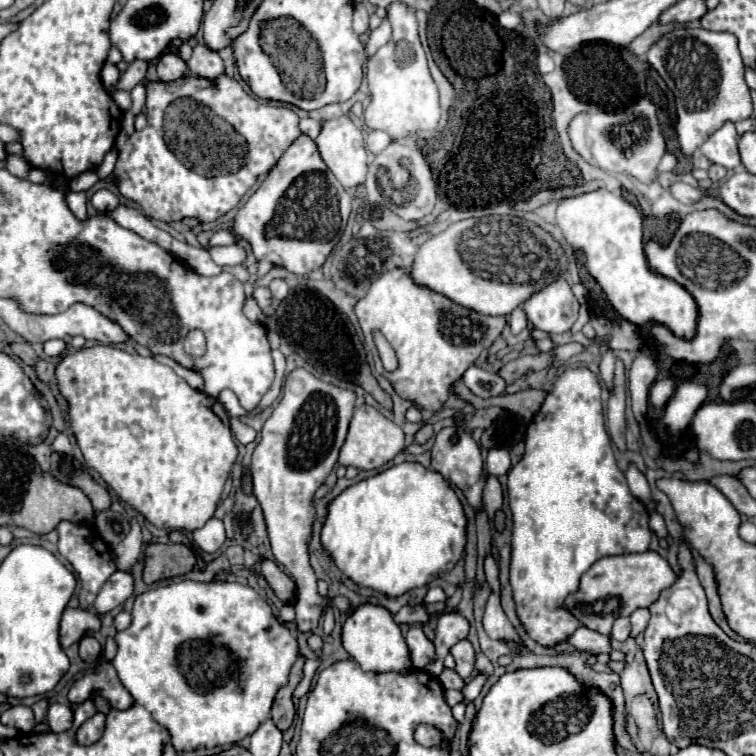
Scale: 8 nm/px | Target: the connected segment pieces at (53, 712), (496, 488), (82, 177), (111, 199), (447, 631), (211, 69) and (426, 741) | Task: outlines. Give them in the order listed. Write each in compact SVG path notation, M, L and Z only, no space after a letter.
M50 704L48 708L48 726L52 732L64 732L72 724L72 708L66 704Z
M488 476L488 482L484 486L484 494L482 494L482 500L484 500L484 508L486 508L486 514L488 518L492 520L496 510L502 508L503 504L503 491L500 482L496 476Z
M95 171L84 172L70 181L69 188L71 191L87 191L99 180Z
M101 189L97 191L91 198L92 205L100 212L114 210L119 204L119 198L108 189Z
M446 612L438 618L438 626L436 626L436 638L434 638L436 658L434 662L424 668L428 674L432 676L440 676L440 672L444 670L444 656L450 652L450 648L464 640L468 636L470 624L464 616L456 614L456 612Z
M202 44L194 46L194 54L188 60L188 68L192 70L194 76L216 80L218 76L224 74L224 62L216 52L208 52Z
M420 726L416 730L416 740L424 746L444 746L444 736L440 736L436 728L428 728L428 726Z

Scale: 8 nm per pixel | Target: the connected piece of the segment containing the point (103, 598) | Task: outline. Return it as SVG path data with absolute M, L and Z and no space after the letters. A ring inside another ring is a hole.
M114 572L110 576L110 580L104 584L104 588L100 590L100 594L94 602L94 610L98 614L108 614L110 610L120 606L130 596L132 596L132 576L130 576L130 572Z

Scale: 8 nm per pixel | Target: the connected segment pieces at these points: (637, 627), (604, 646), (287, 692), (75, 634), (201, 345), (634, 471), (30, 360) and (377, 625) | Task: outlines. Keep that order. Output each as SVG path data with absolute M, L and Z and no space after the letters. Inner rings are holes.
M646 608L636 610L636 612L630 616L630 624L632 624L632 632L630 632L630 636L636 638L640 632L644 632L644 628L648 626L648 620L650 620L650 612L648 612Z
M586 626L578 628L578 630L568 638L568 642L570 642L572 646L576 646L578 650L584 650L584 652L590 654L590 656L596 656L596 654L600 654L600 652L604 652L604 654L610 654L610 652L612 652L610 636L598 634L598 632L594 632L594 630L586 628Z
M298 658L290 670L290 680L286 686L282 686L274 698L274 704L272 704L272 718L274 718L274 724L280 728L280 730L288 730L290 724L292 724L292 718L294 718L294 704L292 704L292 692L296 688L296 684L300 682L302 678L302 666L304 666L304 658Z
M66 608L60 620L60 646L68 648L76 644L84 634L100 628L100 618L80 608Z
M192 330L184 340L184 352L192 358L200 358L206 352L206 340L200 330Z
M630 464L628 470L626 470L626 480L628 480L628 486L630 486L630 492L644 504L650 502L650 486L648 486L648 480L644 478L644 474L636 468L636 464Z
M14 342L14 344L10 344L10 348L12 348L12 352L14 352L24 364L30 364L30 366L32 366L32 364L36 362L36 358L38 358L36 352L34 352L34 348L32 348L28 342L20 342L20 344Z
M360 606L356 608L346 624L342 626L342 644L346 648L346 652L364 668L376 674L382 672L398 672L398 674L410 674L414 670L412 664L412 656L408 650L408 644L398 628L398 624L392 620L392 614L386 608L380 606Z

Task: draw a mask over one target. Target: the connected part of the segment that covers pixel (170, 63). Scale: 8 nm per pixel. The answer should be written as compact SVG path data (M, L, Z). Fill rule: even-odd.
M172 52L162 54L158 58L156 66L158 66L158 78L160 78L160 82L174 82L174 80L182 78L184 72L186 72L186 62L180 56L172 54Z

